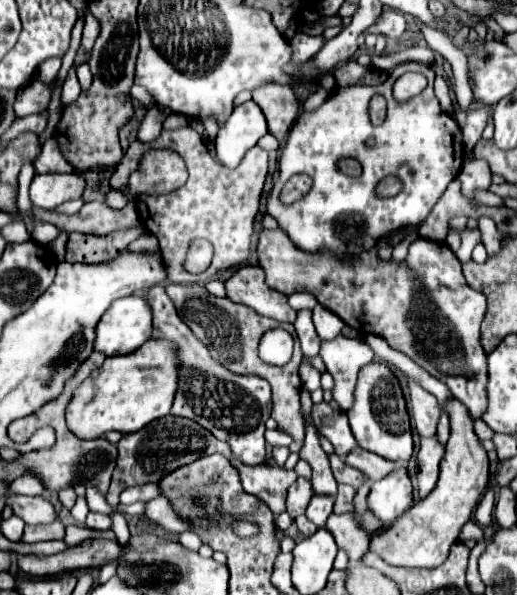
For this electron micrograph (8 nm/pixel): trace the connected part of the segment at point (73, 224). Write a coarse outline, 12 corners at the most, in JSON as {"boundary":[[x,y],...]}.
{"boundary":[[98,201],[73,215],[32,205],[34,221],[60,231],[106,235],[138,227],[138,211],[128,203],[114,211]]}

